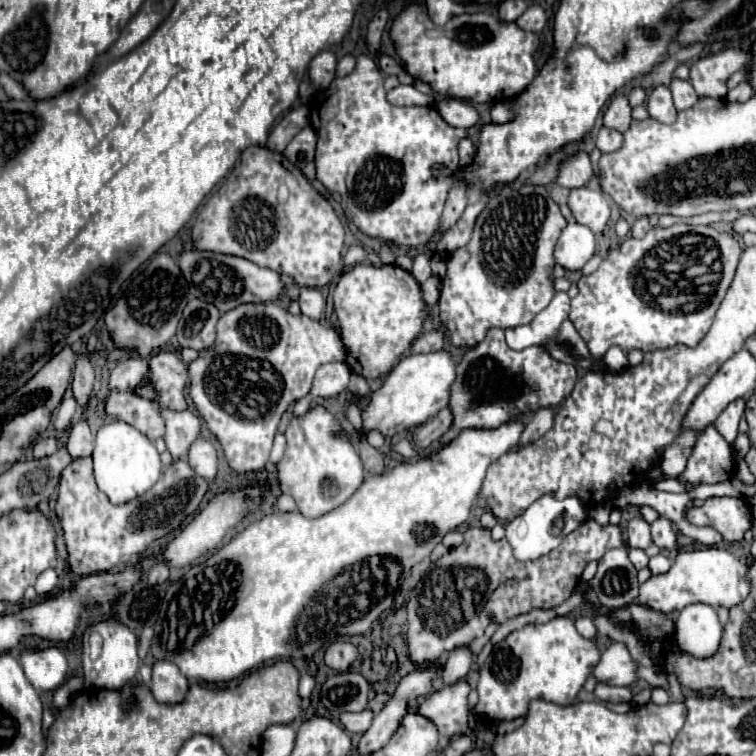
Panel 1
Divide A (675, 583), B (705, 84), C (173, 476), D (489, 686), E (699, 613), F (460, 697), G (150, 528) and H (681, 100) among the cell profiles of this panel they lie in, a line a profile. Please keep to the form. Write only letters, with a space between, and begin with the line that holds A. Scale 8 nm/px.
A
B
C G
D
E
F
H

